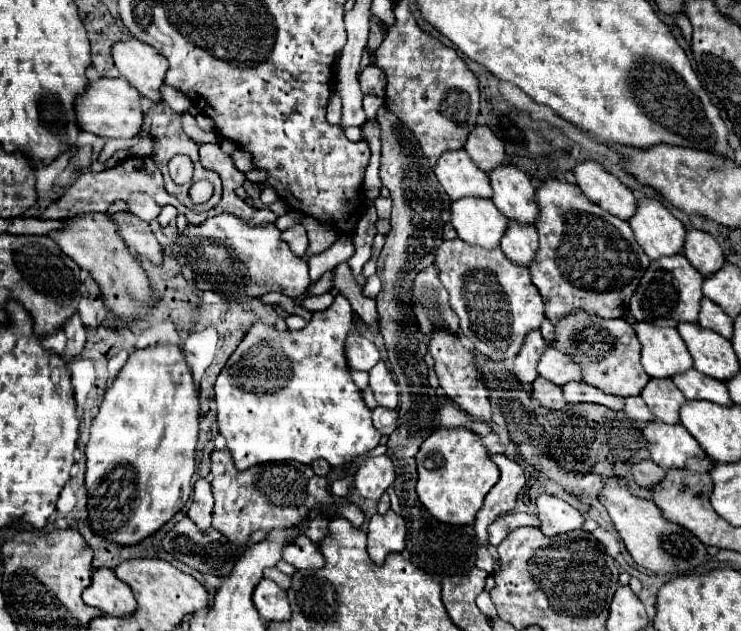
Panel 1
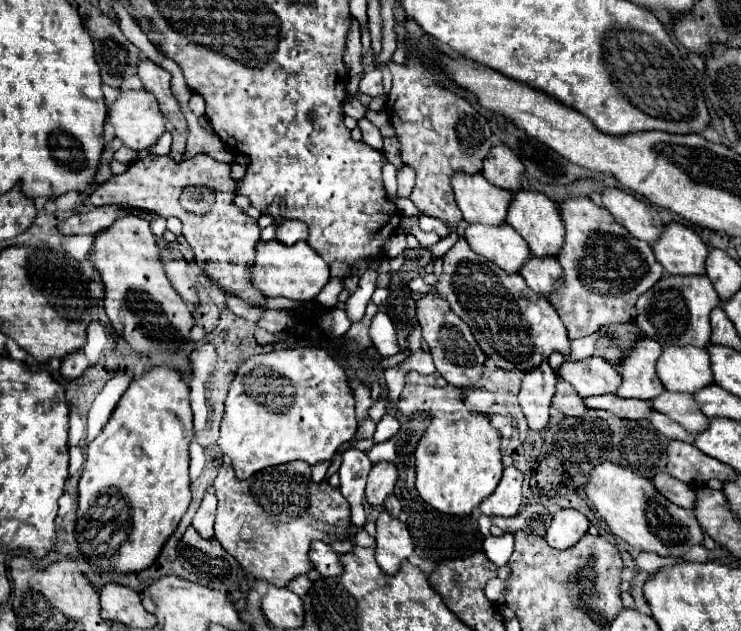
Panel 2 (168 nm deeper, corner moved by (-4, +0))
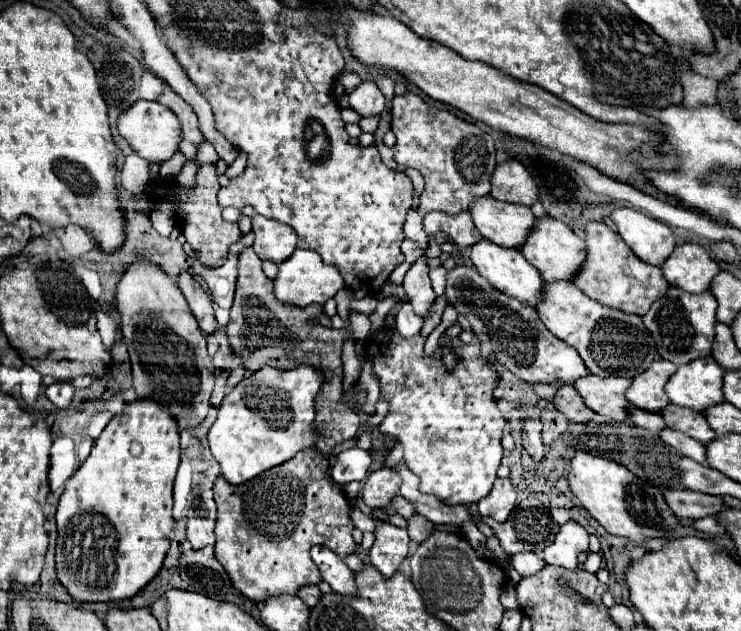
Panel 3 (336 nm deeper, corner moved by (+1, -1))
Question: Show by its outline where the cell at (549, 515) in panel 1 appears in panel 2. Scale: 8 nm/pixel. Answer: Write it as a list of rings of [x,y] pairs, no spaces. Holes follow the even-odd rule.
[[[562,509],[552,517],[552,523],[546,531],[546,541],[554,549],[568,549],[580,541],[588,531],[590,521],[576,509]]]

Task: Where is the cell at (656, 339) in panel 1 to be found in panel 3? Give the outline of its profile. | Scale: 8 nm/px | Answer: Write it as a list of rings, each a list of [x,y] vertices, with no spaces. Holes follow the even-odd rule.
[[[699,358],[677,368],[665,386],[669,400],[675,406],[691,408],[705,414],[707,408],[723,402],[723,374],[725,370],[715,360]]]

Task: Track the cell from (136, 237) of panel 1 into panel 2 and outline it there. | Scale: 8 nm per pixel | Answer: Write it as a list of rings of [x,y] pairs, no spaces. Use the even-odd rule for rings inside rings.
[[[160,247],[160,261],[164,263],[166,275],[172,283],[174,289],[179,293],[185,302],[190,302],[195,306],[199,305],[199,298],[195,289],[194,282],[187,276],[184,268],[185,260],[180,258],[170,259],[166,255],[166,247]]]

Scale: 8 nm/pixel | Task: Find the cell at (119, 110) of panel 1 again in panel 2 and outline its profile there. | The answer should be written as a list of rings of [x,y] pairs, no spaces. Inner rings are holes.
[[[120,89],[118,99],[112,103],[112,109],[108,111],[108,123],[116,129],[116,137],[130,149],[134,151],[144,151],[150,145],[156,143],[156,139],[166,131],[164,117],[158,109],[158,101],[154,99],[152,93],[146,89],[132,91],[132,89]]]

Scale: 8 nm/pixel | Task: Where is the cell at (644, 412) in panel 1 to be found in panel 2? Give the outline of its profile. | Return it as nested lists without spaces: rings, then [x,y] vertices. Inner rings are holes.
[[[652,411],[648,415],[648,421],[656,427],[656,431],[660,431],[662,435],[666,435],[668,439],[682,439],[682,441],[694,441],[694,435],[690,435],[688,431],[684,431],[678,423],[674,423],[672,419],[668,419],[666,415],[662,415],[660,411]]]

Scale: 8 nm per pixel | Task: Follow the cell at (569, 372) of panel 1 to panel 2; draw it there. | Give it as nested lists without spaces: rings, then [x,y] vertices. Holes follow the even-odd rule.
[[[588,357],[582,361],[566,359],[558,371],[558,377],[568,381],[580,397],[588,395],[602,395],[602,393],[614,393],[620,385],[620,375],[616,367],[610,363],[604,363],[600,357]]]

